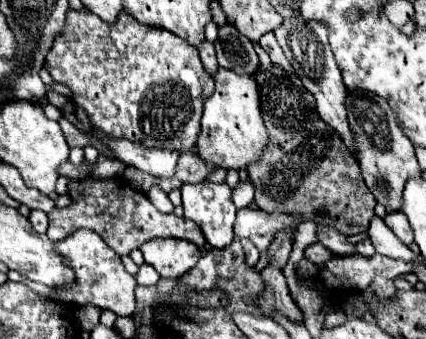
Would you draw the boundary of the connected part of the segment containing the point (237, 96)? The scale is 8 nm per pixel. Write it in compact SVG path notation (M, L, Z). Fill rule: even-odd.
M220 69L214 75L216 91L204 101L204 115L202 115L202 131L198 135L198 155L208 167L222 167L222 169L246 169L250 163L262 157L262 151L268 143L268 131L262 119L260 99L258 99L258 85L254 77L236 75L234 71Z

